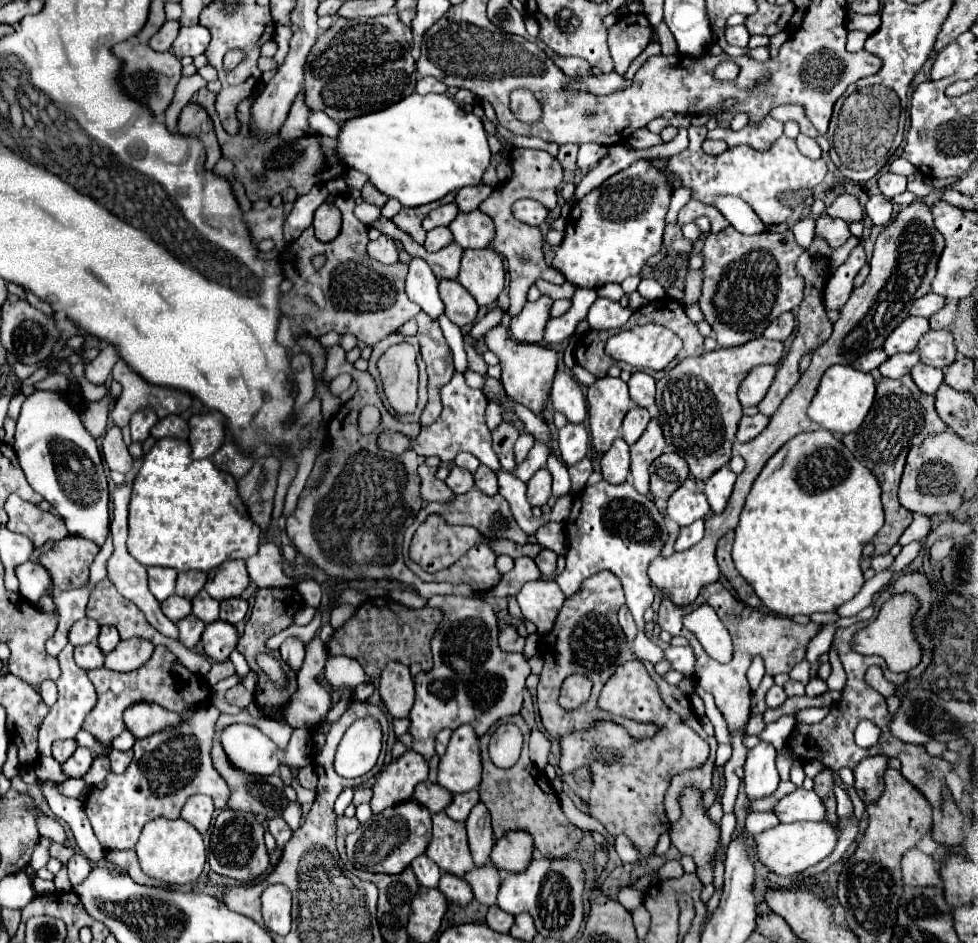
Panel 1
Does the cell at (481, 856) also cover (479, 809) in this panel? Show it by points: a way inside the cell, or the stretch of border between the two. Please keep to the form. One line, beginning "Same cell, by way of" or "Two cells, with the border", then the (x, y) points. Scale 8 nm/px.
Same cell, by way of (472, 828)

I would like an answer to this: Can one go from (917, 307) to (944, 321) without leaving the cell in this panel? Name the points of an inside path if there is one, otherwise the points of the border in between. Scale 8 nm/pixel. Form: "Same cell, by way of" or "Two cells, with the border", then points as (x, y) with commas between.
Two cells, with the border (929, 319), (934, 314), (937, 314), (938, 310), (941, 310), (946, 305), (947, 302)

